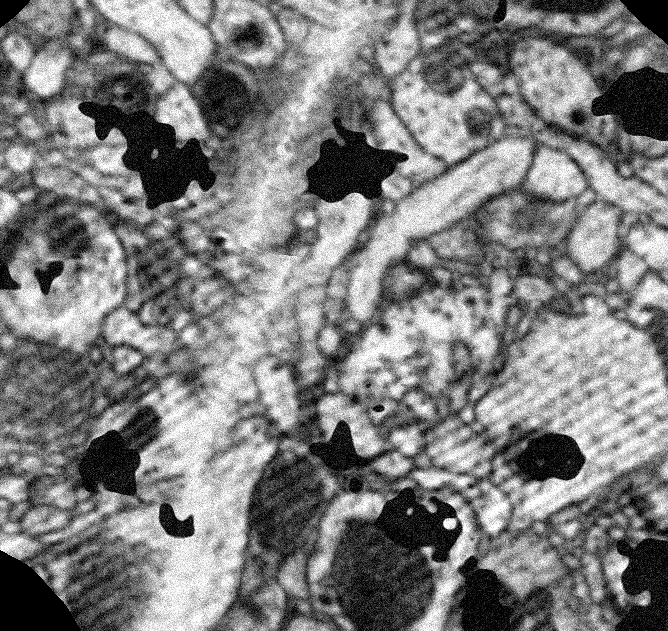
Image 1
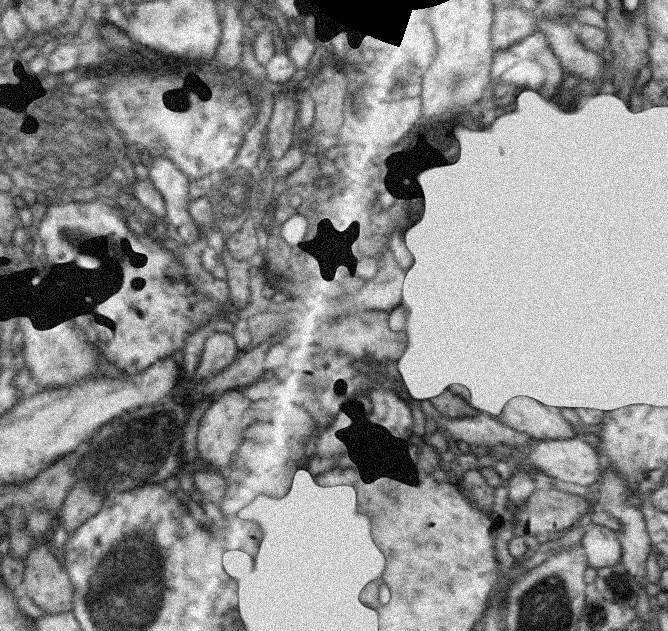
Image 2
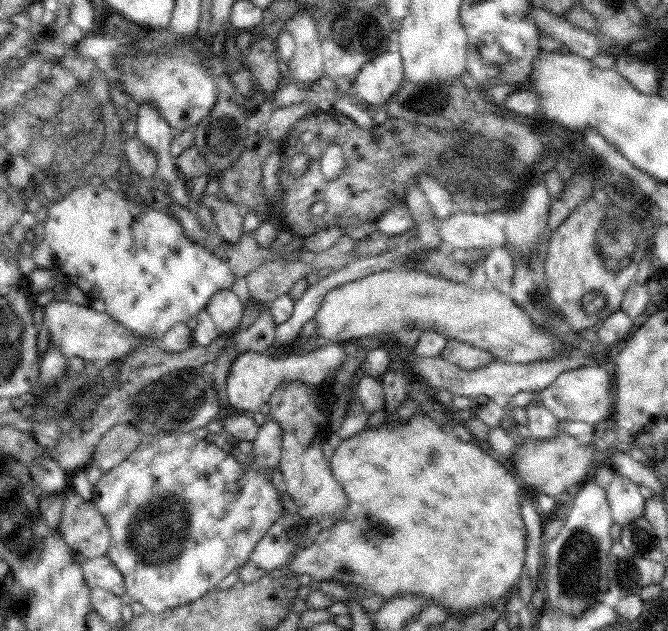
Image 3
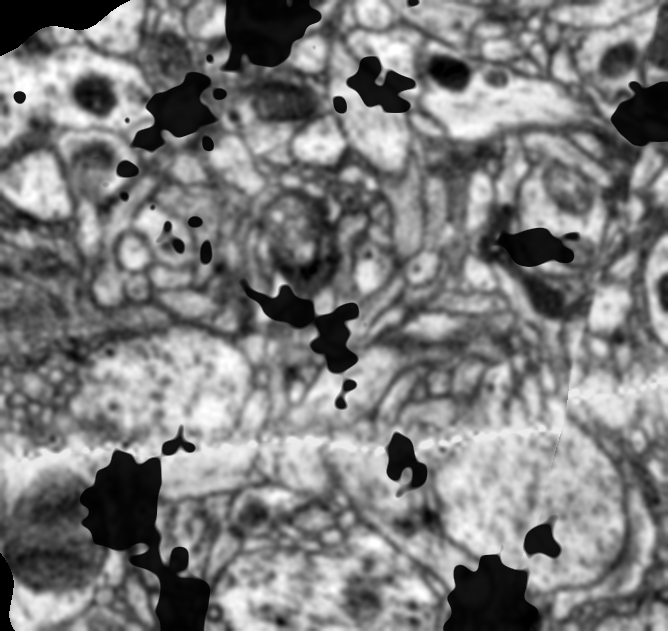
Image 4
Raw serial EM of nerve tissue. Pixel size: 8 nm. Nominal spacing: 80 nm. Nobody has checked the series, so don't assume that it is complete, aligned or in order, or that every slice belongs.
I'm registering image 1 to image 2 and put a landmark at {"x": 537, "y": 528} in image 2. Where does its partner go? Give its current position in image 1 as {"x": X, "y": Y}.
{"x": 591, "y": 272}

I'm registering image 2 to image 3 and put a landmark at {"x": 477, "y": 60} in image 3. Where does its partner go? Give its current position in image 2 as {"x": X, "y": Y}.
{"x": 495, "y": 98}

